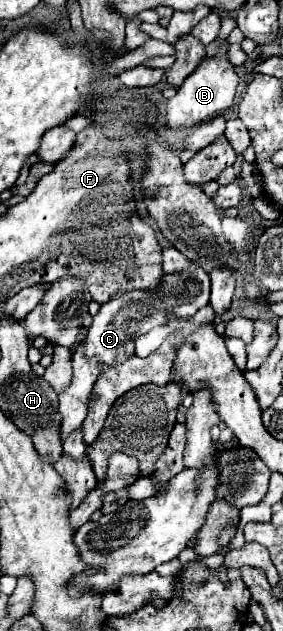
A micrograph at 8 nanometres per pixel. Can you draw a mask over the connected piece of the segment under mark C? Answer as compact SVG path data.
M191 261L193 271L189 275L167 273L161 279L161 287L157 291L123 291L113 295L109 303L103 303L99 313L93 317L91 327L87 329L85 339L77 345L73 353L73 379L71 385L59 393L59 411L63 415L61 421L61 437L65 439L73 429L77 429L85 415L91 401L91 389L99 375L99 365L119 365L125 359L135 355L135 339L157 325L165 325L169 315L177 315L177 319L189 319L201 307L209 305L209 273L201 271L197 263Z

